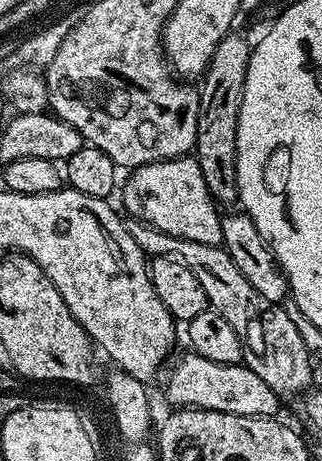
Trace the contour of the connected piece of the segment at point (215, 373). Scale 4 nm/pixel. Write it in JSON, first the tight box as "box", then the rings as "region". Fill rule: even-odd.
{"box":[170,352,280,418],"region":[[[199,352],[186,354],[170,374],[170,398],[181,408],[219,410],[249,418],[269,418],[277,415],[280,395],[246,364],[214,362]]]}

